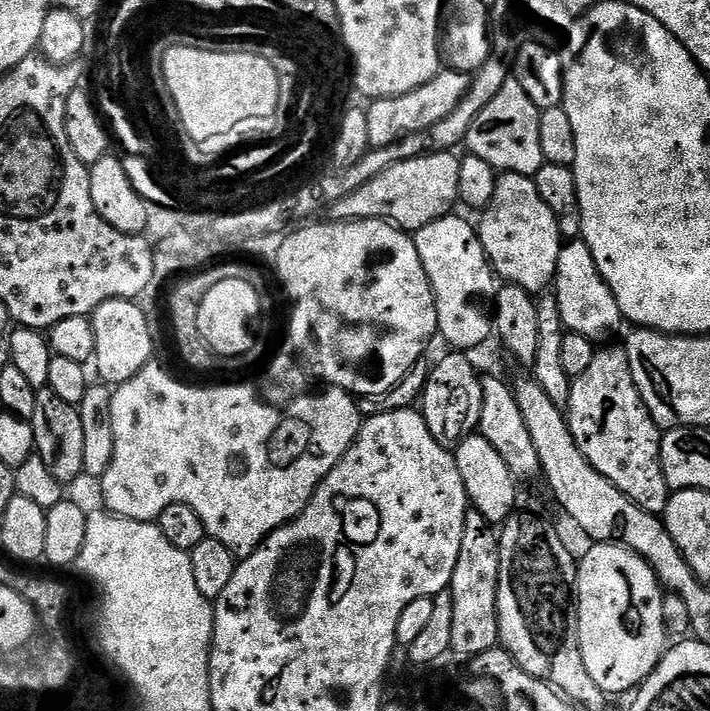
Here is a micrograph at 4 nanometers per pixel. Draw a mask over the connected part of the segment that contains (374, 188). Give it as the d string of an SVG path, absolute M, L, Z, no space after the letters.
M429 152L406 162L398 162L378 178L370 178L366 186L358 186L346 198L330 205L331 219L338 220L387 220L404 232L414 234L432 220L449 215L457 207L458 166L460 160L452 152Z

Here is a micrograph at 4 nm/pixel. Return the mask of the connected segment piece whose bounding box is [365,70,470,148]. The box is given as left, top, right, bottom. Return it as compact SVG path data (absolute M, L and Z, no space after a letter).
M442 70L434 78L430 78L426 86L418 86L418 90L410 90L410 94L371 101L365 111L369 145L372 148L390 146L390 142L400 140L405 134L427 132L435 124L442 122L442 118L446 118L450 110L454 110L454 106L468 93L469 83L469 77L465 73Z

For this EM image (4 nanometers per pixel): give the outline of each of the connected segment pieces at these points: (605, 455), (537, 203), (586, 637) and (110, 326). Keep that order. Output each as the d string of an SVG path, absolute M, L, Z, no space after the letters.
M601 347L586 374L573 379L566 419L578 450L602 478L622 490L642 510L655 516L664 513L670 489L660 466L662 432L640 400L623 347Z
M513 172L497 175L494 198L490 198L481 216L484 217L480 224L478 220L480 241L493 273L522 290L543 293L547 289L544 287L555 281L562 237L552 211L542 202L542 194L538 194L535 179Z
M596 542L591 547L581 560L579 557L574 568L574 615L582 662L586 666L586 674L598 682L605 694L631 693L639 689L644 679L656 669L656 663L666 651L666 633L662 622L665 593L652 567L638 553L619 542Z
M107 300L90 317L96 343L94 365L100 375L97 377L109 386L125 384L153 359L152 328L148 325L147 314L138 305L130 300Z

